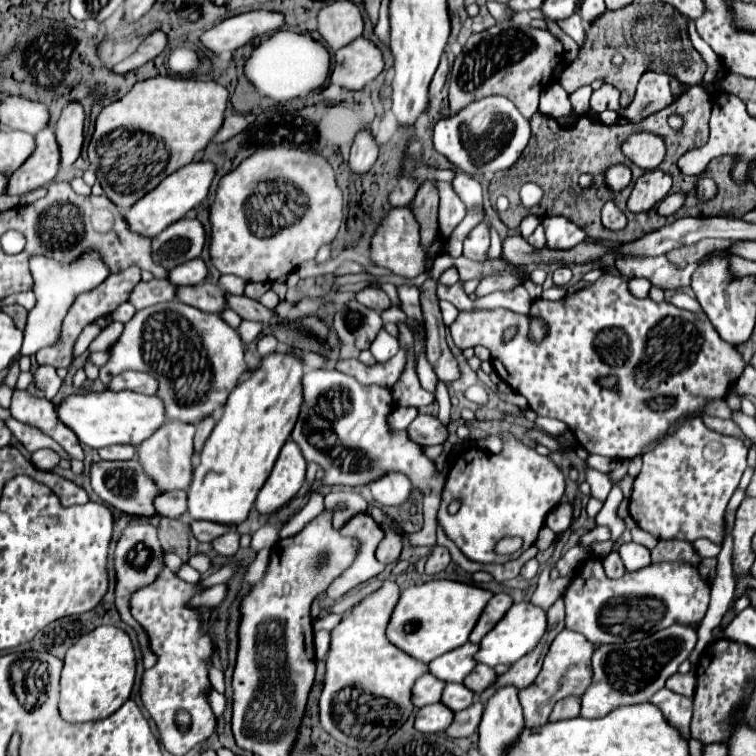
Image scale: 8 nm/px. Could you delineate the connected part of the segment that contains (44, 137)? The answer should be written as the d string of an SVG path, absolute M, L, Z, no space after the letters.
M51 129L39 131L35 141L37 141L35 153L9 179L9 193L13 195L25 195L39 187L45 187L59 173L61 153L55 133Z

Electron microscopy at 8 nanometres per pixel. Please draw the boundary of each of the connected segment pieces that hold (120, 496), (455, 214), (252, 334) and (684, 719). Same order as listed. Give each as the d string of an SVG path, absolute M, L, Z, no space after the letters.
M131 459L131 461L99 461L91 467L91 487L93 491L111 507L131 513L131 515L141 515L147 519L157 519L159 513L153 505L155 497L159 495L159 487L153 481L153 477L149 477L143 469L143 465L139 463L139 459Z
M439 181L439 231L443 237L449 237L451 231L463 221L465 207L459 199L459 195L453 191L451 183Z
M243 321L243 323L239 325L237 331L239 331L241 341L243 341L245 345L249 345L251 341L255 341L255 337L261 335L261 331L263 331L263 323L259 323L259 321Z
M663 687L661 691L657 691L657 695L653 695L653 699L649 699L649 703L657 705L663 711L665 719L669 719L669 723L685 731L685 735L689 735L689 721L691 721L691 711L693 711L691 697L673 693L667 687Z

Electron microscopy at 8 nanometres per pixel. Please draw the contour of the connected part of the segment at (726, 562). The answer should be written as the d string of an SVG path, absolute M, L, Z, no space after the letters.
M731 531L723 543L723 549L717 557L717 577L711 585L711 601L709 601L709 609L707 615L701 621L701 627L697 631L698 641L696 647L692 651L689 659L695 668L697 665L700 654L704 651L705 647L713 641L711 639L711 631L721 623L723 615L727 613L733 595L735 595L735 579L733 579L733 571L731 571Z

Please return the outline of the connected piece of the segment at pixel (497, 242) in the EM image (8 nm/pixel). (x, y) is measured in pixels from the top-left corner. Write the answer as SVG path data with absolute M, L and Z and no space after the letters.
M483 219L483 223L487 223L489 225L489 231L491 234L491 244L489 251L487 252L487 259L496 259L501 257L502 251L501 251L501 240L499 238L499 235L497 231L495 231L495 227L487 221L487 219Z

